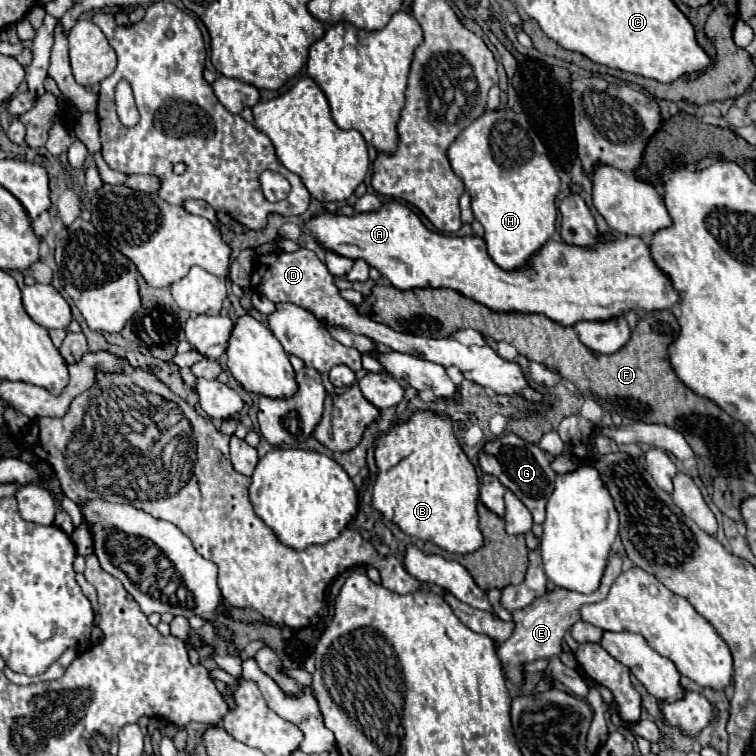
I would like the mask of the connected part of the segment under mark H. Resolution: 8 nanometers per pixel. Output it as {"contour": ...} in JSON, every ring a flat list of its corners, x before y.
{"contour":[[508,107,486,111,458,135,448,157,472,197,472,211,484,227,488,255,504,271,526,267,556,231,558,211,554,201,560,191,560,177,526,115]]}

